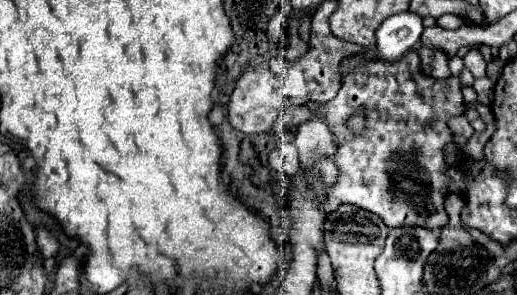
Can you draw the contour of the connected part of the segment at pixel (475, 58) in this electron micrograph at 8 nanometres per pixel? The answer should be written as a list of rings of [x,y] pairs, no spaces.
[[[473,48],[473,50],[463,58],[463,62],[465,62],[465,68],[469,68],[469,70],[473,72],[475,78],[483,78],[483,76],[485,76],[485,66],[487,66],[487,62],[483,60],[483,56],[481,56],[481,52],[479,52],[477,48]]]

